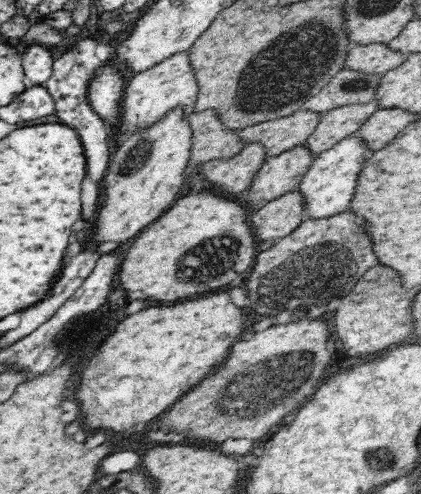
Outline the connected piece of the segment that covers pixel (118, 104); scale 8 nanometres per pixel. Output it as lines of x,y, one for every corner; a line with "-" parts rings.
108,58
100,61
87,78
85,101
92,112
104,123
112,140
122,136
120,132
124,116
124,96
131,80
131,75
120,59

